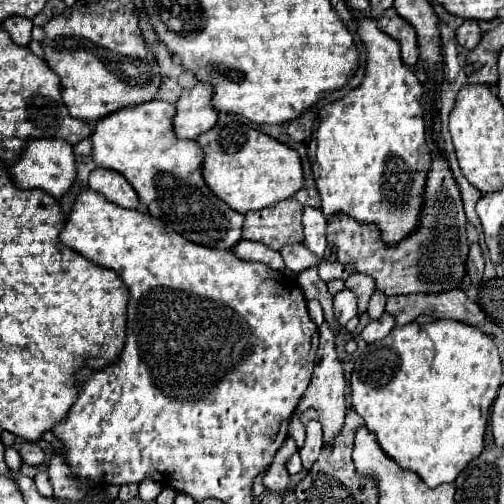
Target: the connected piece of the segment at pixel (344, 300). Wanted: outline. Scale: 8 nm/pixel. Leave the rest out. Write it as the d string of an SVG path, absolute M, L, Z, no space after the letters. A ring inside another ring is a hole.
M345 288L335 294L335 318L341 326L345 326L353 316L357 316L357 296Z

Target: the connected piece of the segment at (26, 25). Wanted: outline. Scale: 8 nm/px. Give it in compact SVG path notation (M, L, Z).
M7 18L7 22L3 22L3 28L11 34L11 38L15 38L15 42L19 42L19 46L27 46L31 42L31 30L33 30L31 20Z

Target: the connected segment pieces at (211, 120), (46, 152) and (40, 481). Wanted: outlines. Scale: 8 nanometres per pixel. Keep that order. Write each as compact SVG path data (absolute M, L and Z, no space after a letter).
M199 82L195 88L181 94L173 120L179 138L197 138L217 124L217 110L211 104L211 98L213 86L207 82Z
M35 140L35 142L27 142L27 148L25 152L21 154L21 160L13 166L9 166L11 170L11 176L15 178L15 184L23 190L29 190L29 188L41 188L43 192L55 196L55 198L61 198L65 196L73 182L75 182L75 176L77 176L77 164L75 164L75 154L73 154L73 148L63 142L63 140Z
M39 472L37 474L37 478L35 478L35 484L37 484L37 490L43 494L43 496L53 496L53 486L51 486L51 482L49 482L49 476L47 476L47 472Z

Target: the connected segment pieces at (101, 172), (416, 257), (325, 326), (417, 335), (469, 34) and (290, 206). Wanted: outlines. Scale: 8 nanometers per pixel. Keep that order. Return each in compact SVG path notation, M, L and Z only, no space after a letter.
M95 168L89 176L89 188L103 194L109 202L121 208L137 208L139 204L131 184L119 172L113 172L113 170Z
M433 154L433 166L427 174L425 186L425 208L421 216L421 226L415 234L405 238L397 246L387 246L381 240L379 228L369 224L359 224L353 218L337 214L327 224L327 242L337 246L337 260L343 264L353 264L359 272L371 274L377 282L377 290L387 296L397 294L433 294L457 288L465 276L467 260L467 232L465 232L465 210L459 186L451 174L445 160Z
M324 321L319 326L319 334L321 334L321 344L317 350L317 360L315 360L315 370L313 370L313 378L311 384L307 386L299 406L297 406L297 414L303 414L305 408L315 408L319 412L319 422L323 426L323 434L325 434L325 442L331 442L343 422L345 422L345 410L347 410L347 398L345 398L345 378L343 378L343 364L339 362L339 356L335 350L335 334L329 324Z
M435 320L429 324L417 324L411 322L407 326L395 326L391 334L379 342L367 344L367 348L359 354L355 360L353 376L351 376L351 406L357 410L357 414L365 420L365 426L371 434L375 434L377 444L381 450L399 464L399 468L415 472L427 486L435 488L445 482L455 482L455 478L467 468L469 462L473 462L481 452L483 452L483 438L487 430L487 420L489 420L489 408L497 396L497 390L501 386L501 376L503 376L503 364L497 354L497 346L493 338L487 338L487 334L479 332L475 326L457 322L457 320Z
M465 20L459 28L457 28L457 44L467 48L467 50L473 50L481 40L481 30L479 30L479 24L475 20Z
M289 198L273 206L247 212L243 224L243 238L261 242L273 250L285 244L303 242L303 204Z

